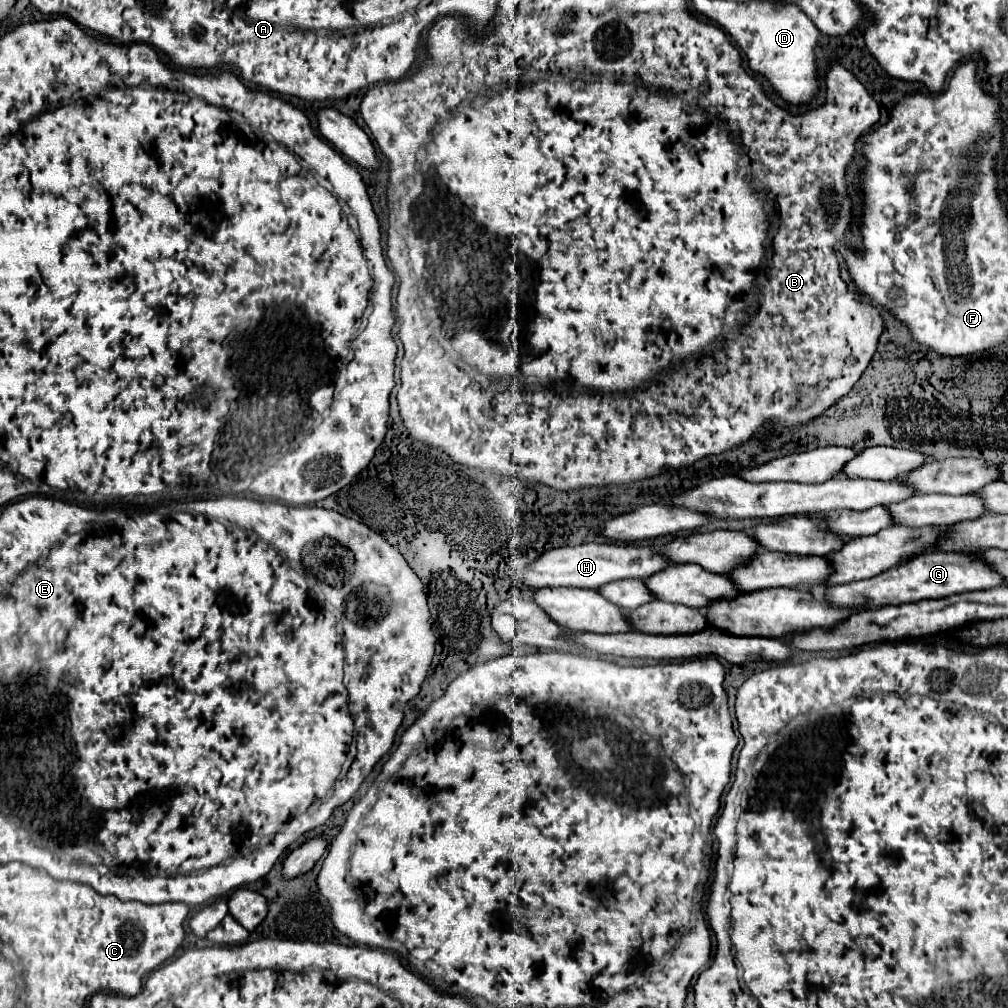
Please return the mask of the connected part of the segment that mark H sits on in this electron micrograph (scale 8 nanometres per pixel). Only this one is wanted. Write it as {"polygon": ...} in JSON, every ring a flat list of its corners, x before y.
{"polygon":[[583,544,583,546,565,546,551,548,543,552,535,562,523,564,511,572,511,578,523,586,545,588,545,586,571,586,571,588,601,588,607,582,623,578,649,578,657,570,663,570,669,562,655,554,649,546,617,546,617,544]]}

